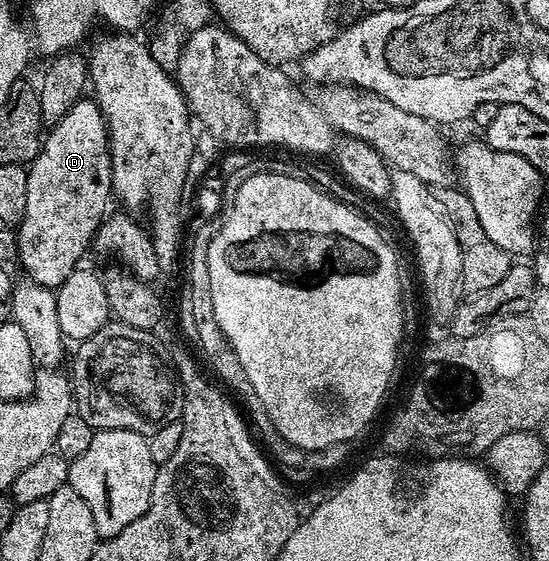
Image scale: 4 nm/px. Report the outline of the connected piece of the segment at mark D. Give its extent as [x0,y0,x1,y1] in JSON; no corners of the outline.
[16,98,114,290]

